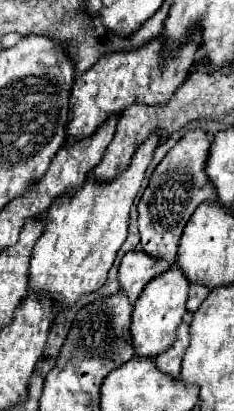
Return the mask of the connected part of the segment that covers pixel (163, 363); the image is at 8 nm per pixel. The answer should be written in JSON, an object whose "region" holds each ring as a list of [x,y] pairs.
{"region":[[[181,323],[177,327],[177,339],[175,339],[175,343],[167,351],[163,351],[163,355],[157,357],[157,367],[163,373],[167,373],[167,375],[179,377],[179,373],[181,373],[181,361],[183,361],[187,343],[189,343],[189,327],[187,327],[187,323]]]}

